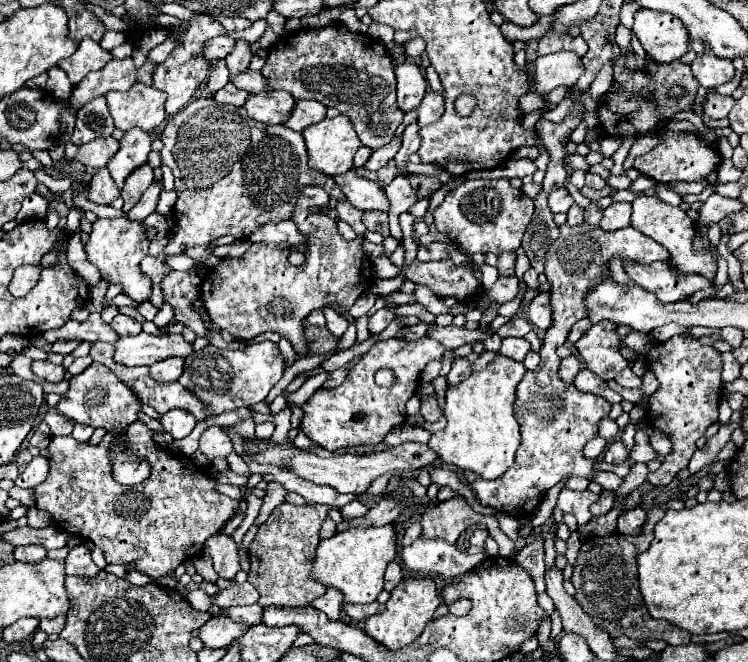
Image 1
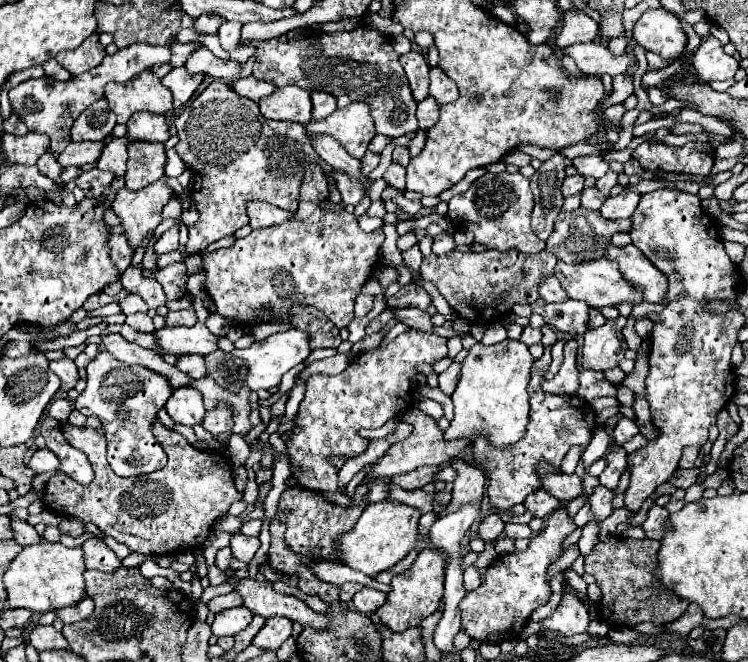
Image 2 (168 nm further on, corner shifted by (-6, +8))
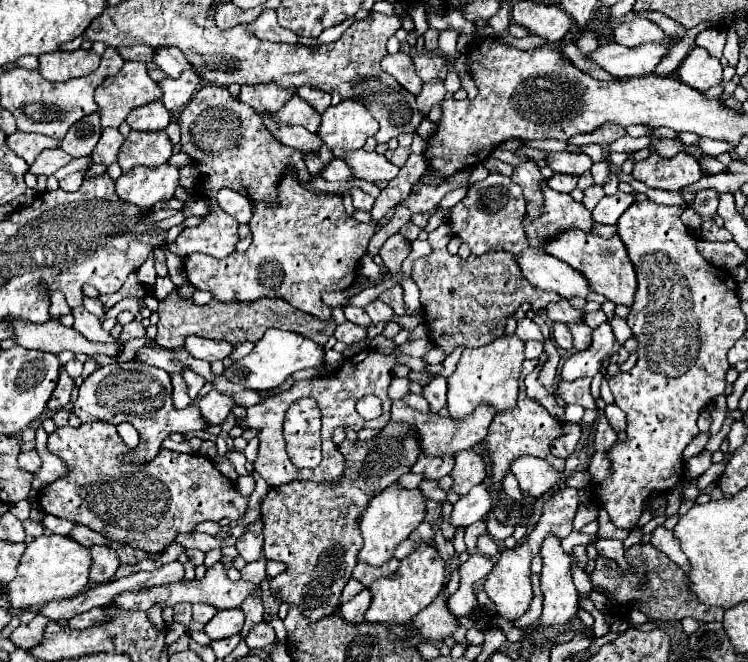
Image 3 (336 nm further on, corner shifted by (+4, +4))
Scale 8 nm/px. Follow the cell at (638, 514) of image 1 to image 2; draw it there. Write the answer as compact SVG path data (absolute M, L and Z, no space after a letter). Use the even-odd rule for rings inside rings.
M654 505L654 507L648 511L648 515L646 515L646 519L644 519L644 523L642 523L640 527L644 529L644 533L646 533L648 537L652 537L652 539L662 539L662 535L664 535L662 523L664 523L666 517L668 517L668 511L666 511L664 507Z

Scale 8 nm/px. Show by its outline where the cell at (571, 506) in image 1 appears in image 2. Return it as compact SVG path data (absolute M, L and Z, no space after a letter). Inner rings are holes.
M542 463L538 467L538 473L542 477L544 489L560 501L572 501L572 499L578 499L584 495L582 479L578 475L554 473L554 469L550 469L546 463Z

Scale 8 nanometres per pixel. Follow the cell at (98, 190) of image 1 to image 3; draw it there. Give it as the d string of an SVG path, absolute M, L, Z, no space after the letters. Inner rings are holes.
M102 129L102 137L92 151L92 161L94 163L106 163L106 165L114 163L122 143L124 143L124 137L118 129Z

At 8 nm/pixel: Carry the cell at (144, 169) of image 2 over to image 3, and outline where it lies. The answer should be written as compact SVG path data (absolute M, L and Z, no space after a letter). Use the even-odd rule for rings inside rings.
M130 131L120 147L118 163L122 171L134 165L162 165L172 155L172 141L166 131Z

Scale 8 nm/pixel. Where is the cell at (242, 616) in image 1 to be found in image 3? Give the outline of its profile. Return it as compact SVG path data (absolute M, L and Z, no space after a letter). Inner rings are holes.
M196 603L196 605L192 605L192 619L194 621L200 621L200 623L208 623L214 615L216 615L216 607L212 607L212 605L204 605L204 603Z

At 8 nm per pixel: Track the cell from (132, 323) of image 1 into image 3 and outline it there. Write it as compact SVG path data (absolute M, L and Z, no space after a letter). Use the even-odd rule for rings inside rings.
M132 321L132 323L124 325L122 335L120 335L120 341L130 341L130 339L134 339L134 337L144 337L144 335L146 335L146 329L142 327L142 323Z

